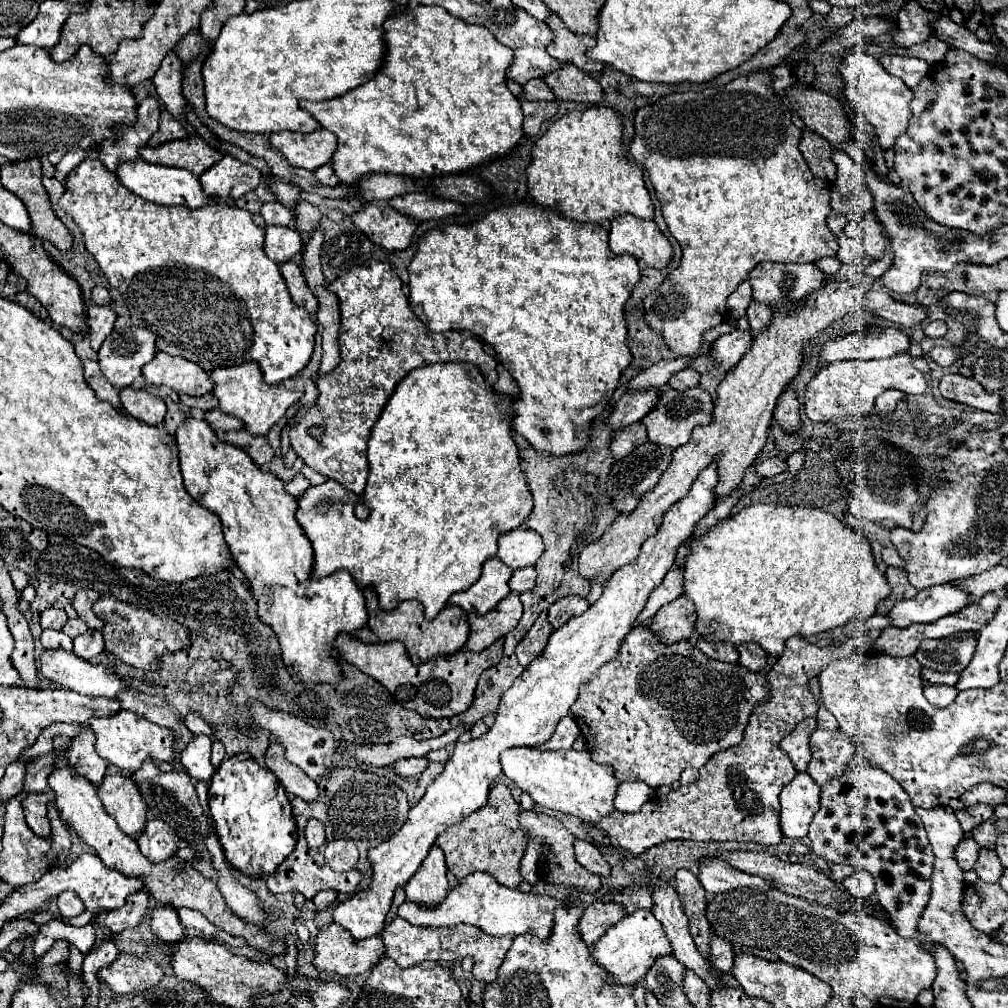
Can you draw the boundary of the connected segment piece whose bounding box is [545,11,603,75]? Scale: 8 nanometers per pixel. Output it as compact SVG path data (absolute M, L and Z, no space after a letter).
M555 11L549 13L547 17L547 27L553 33L553 41L547 47L549 55L555 57L557 61L567 61L573 63L575 67L579 67L581 71L587 71L591 75L601 73L603 63L599 61L589 61L589 57L585 55L587 49L591 49L595 45L595 37L591 35L579 35L579 33L571 33L565 23L561 21L559 15L555 15Z

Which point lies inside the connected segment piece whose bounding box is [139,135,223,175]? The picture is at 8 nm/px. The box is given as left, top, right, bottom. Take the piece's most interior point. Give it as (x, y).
(192, 153)

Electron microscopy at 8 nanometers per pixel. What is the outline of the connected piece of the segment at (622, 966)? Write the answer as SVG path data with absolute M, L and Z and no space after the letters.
M639 909L635 913L629 913L591 947L591 957L597 961L597 965L605 967L605 971L613 975L613 983L631 983L631 985L643 979L647 969L651 969L653 961L665 955L671 955L671 943L661 923L649 909Z

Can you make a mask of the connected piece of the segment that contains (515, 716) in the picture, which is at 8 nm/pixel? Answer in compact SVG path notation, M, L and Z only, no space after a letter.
M717 467L703 469L687 497L671 505L657 533L643 541L639 557L633 563L617 569L607 579L603 585L603 595L585 613L571 617L571 621L551 633L545 651L503 693L493 727L479 739L455 743L453 755L447 761L443 773L427 787L423 799L409 811L409 819L401 831L369 851L375 873L371 887L367 891L355 893L347 901L337 903L333 911L335 923L345 927L355 939L381 935L395 887L405 885L413 877L439 833L463 821L463 817L485 805L491 783L503 773L503 767L499 765L499 753L511 747L537 747L547 741L555 733L557 723L569 715L579 689L591 681L591 677L607 661L613 661L617 657L619 645L635 627L635 619L645 609L649 595L663 583L667 571L673 567L677 547L691 535L691 529L701 521L701 517L705 517L715 507L717 481Z

